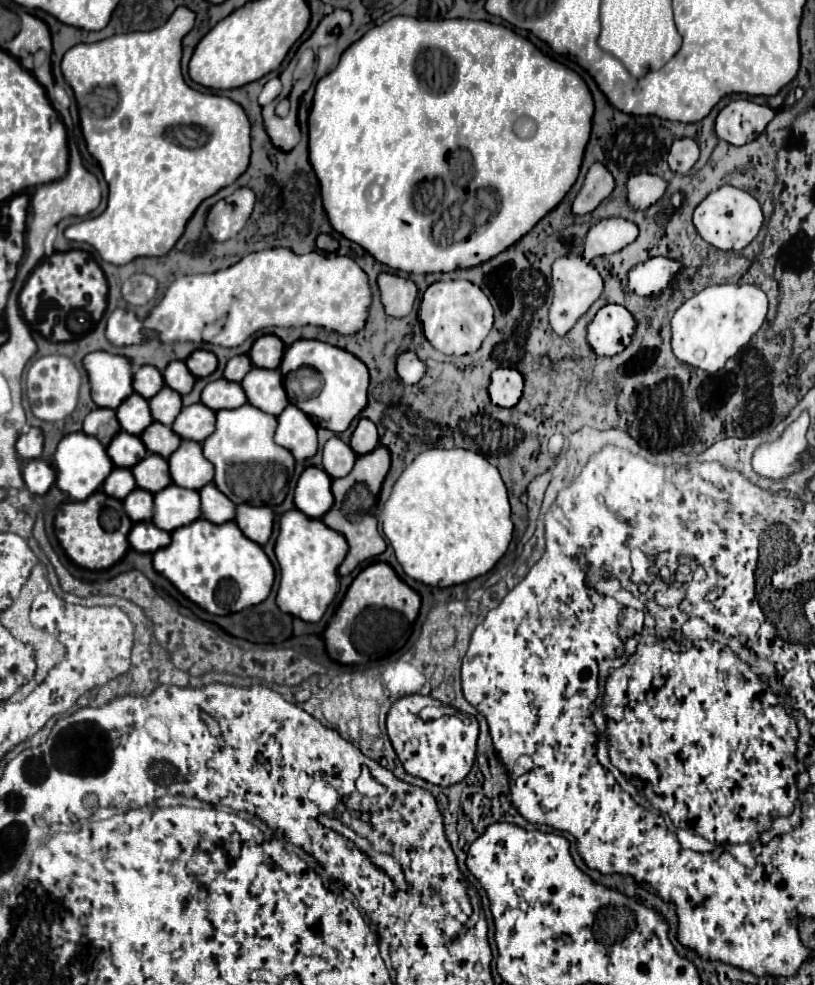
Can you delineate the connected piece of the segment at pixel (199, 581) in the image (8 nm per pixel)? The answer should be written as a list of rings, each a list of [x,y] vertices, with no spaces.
[[[204,517],[172,531],[172,543],[154,553],[154,569],[182,595],[214,615],[230,615],[262,603],[276,575],[264,549],[250,541],[236,521],[214,525]]]

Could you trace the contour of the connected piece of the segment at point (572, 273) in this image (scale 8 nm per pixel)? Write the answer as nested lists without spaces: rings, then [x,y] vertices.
[[[558,259],[552,267],[552,287],[554,301],[550,307],[550,325],[558,335],[566,335],[574,327],[574,323],[588,311],[588,307],[600,297],[602,277],[584,259]]]

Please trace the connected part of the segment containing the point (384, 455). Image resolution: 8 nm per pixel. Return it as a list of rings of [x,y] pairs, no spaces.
[[[378,445],[376,451],[370,451],[368,455],[360,455],[356,459],[354,469],[346,477],[332,481],[334,505],[322,519],[324,523],[328,523],[328,527],[340,531],[348,539],[348,545],[350,545],[348,555],[338,569],[340,575],[350,575],[362,561],[376,557],[386,549],[386,543],[378,533],[378,521],[374,515],[374,507],[376,507],[376,495],[380,493],[380,487],[382,487],[382,481],[388,469],[390,469],[390,451],[388,447]]]

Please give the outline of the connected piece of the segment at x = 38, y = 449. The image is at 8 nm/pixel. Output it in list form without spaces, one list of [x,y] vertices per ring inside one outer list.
[[[32,427],[28,433],[20,435],[16,443],[16,451],[20,453],[22,459],[36,459],[42,453],[42,445],[44,445],[42,431],[38,427]]]

